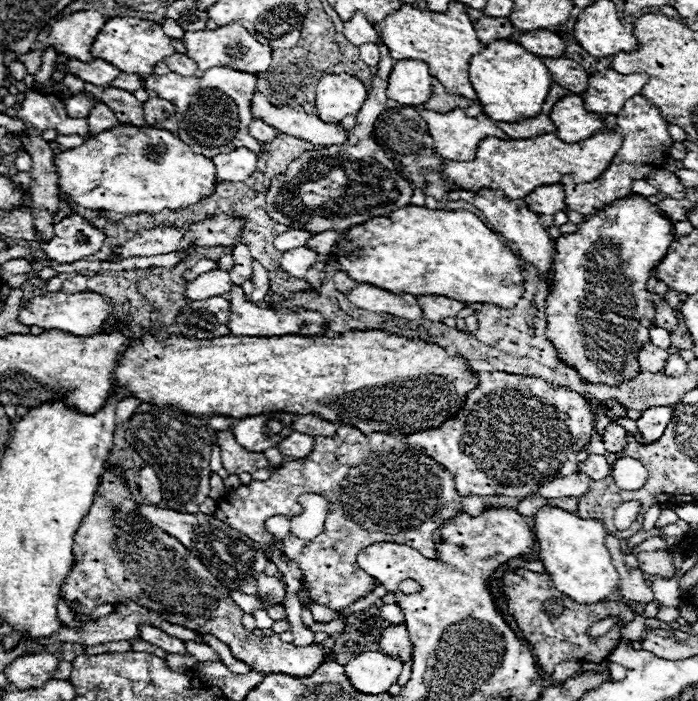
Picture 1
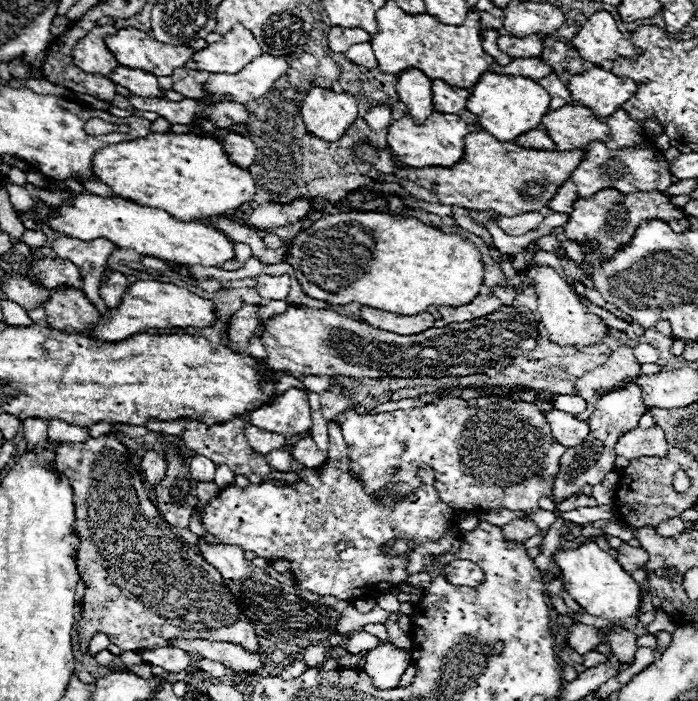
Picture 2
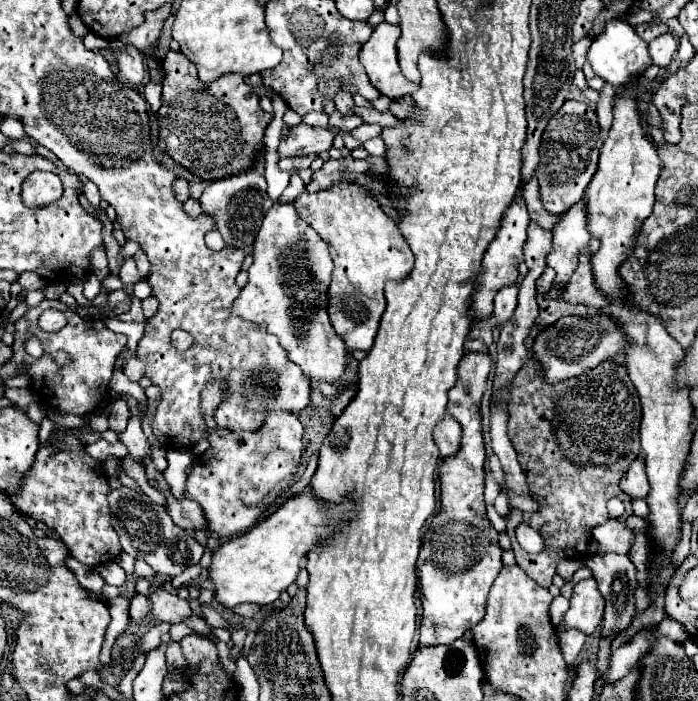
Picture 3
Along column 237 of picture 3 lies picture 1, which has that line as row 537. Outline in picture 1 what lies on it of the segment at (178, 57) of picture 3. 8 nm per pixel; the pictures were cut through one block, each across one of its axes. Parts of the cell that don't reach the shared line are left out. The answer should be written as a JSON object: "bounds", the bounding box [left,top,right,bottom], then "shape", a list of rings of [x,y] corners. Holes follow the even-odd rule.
{"bounds":[62,468,322,676],"shape":[[[104,468],[98,492],[90,512],[82,518],[74,536],[76,564],[66,584],[62,586],[62,600],[66,604],[78,602],[78,614],[88,616],[100,604],[122,604],[134,600],[138,606],[158,612],[172,624],[180,624],[198,634],[212,634],[224,642],[234,658],[248,664],[256,672],[310,676],[322,662],[322,644],[294,646],[282,642],[276,634],[256,636],[242,626],[242,608],[234,604],[230,592],[212,576],[212,572],[192,556],[174,536],[146,524],[138,512],[138,502],[128,490],[124,468]]]}

